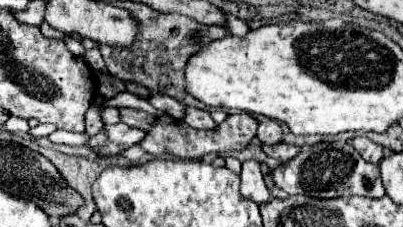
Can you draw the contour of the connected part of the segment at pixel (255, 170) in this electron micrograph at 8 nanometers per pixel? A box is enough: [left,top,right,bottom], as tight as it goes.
[241,160,271,204]

